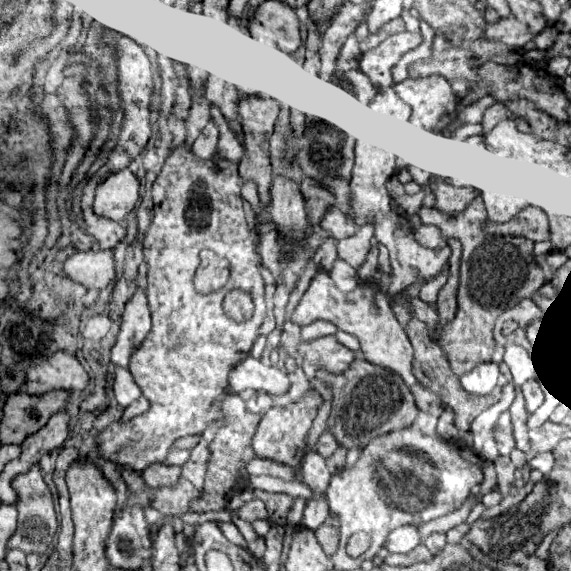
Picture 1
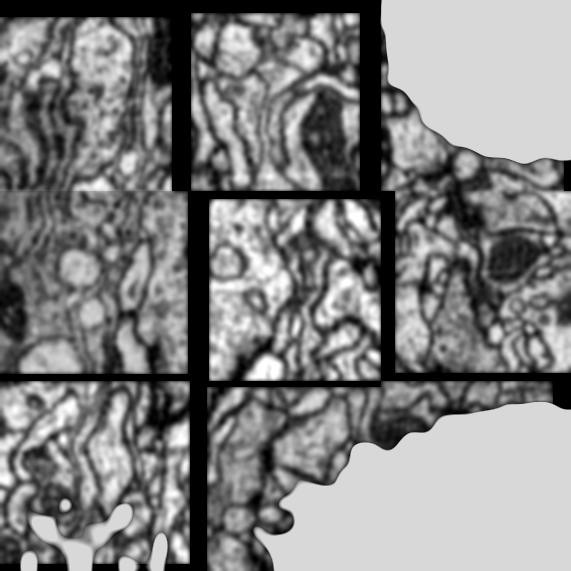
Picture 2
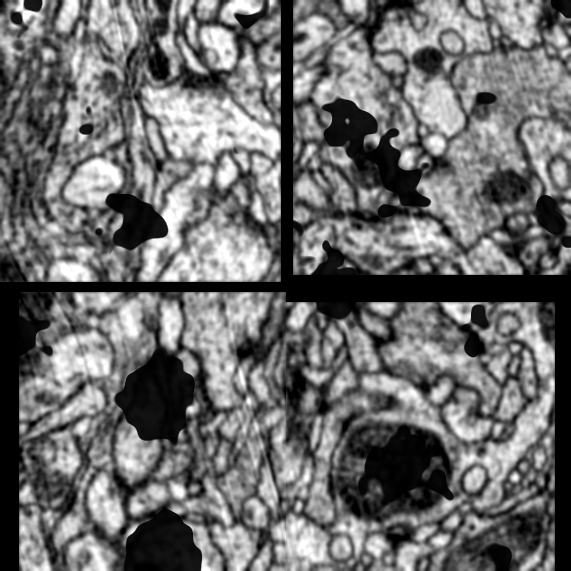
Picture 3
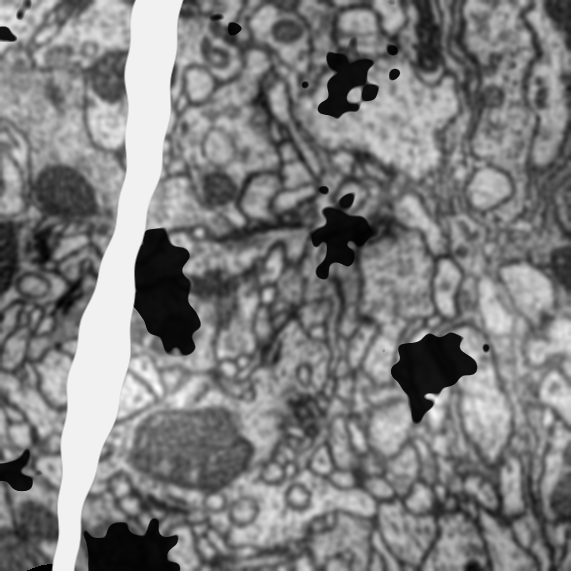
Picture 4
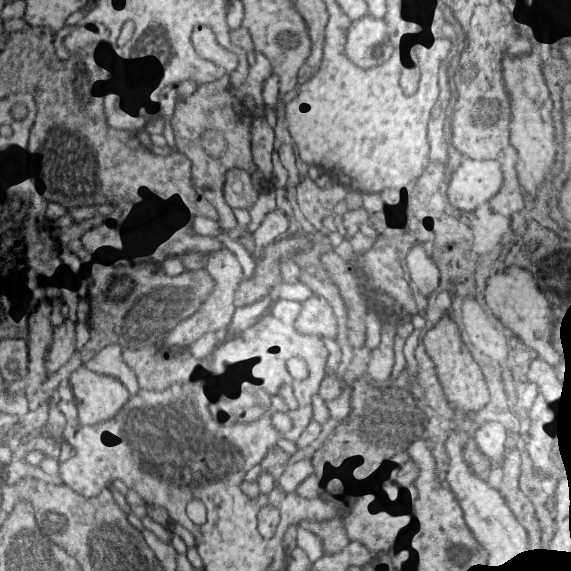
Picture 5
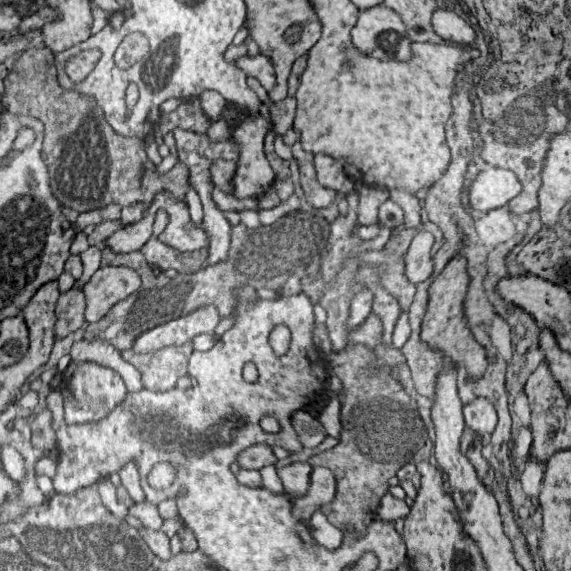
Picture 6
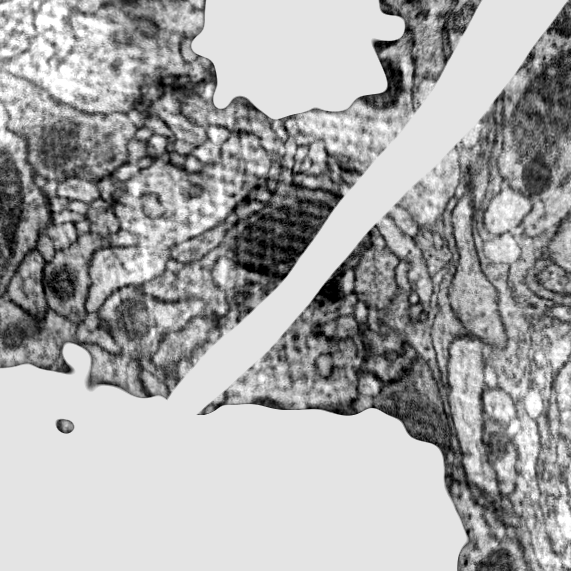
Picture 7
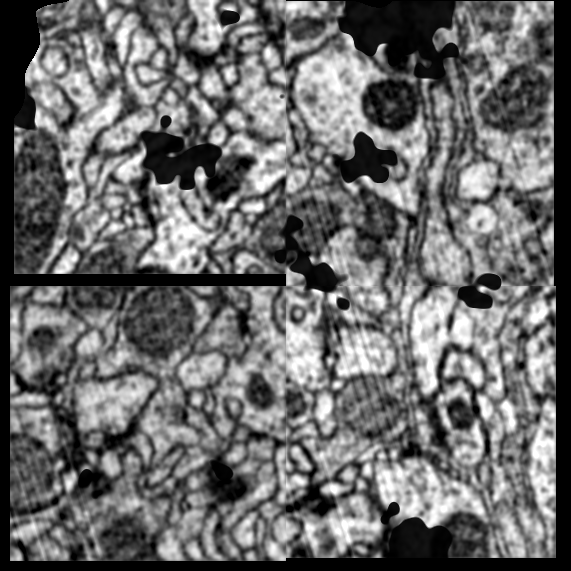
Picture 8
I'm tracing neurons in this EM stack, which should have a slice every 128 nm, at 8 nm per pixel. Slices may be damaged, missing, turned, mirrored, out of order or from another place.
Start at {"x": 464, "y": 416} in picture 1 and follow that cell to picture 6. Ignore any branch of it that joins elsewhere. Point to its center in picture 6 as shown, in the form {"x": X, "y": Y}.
{"x": 263, "y": 259}

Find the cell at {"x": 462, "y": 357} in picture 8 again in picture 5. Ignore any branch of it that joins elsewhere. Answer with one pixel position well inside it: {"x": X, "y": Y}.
{"x": 489, "y": 437}

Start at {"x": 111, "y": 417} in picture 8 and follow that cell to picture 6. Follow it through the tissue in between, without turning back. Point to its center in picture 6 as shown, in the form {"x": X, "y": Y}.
{"x": 244, "y": 528}

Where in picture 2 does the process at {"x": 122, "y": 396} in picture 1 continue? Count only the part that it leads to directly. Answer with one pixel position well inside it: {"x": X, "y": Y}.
{"x": 136, "y": 362}

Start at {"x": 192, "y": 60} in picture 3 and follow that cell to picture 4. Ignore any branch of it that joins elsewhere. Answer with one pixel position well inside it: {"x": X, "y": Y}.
{"x": 387, "y": 5}

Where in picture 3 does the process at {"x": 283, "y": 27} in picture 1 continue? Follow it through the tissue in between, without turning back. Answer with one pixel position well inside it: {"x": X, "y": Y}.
{"x": 220, "y": 45}

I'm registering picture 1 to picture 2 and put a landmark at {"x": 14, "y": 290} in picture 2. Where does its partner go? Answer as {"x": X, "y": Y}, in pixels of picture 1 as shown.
{"x": 18, "y": 293}

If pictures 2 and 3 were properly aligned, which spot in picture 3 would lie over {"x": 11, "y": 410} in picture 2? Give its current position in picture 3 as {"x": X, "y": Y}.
{"x": 33, "y": 407}

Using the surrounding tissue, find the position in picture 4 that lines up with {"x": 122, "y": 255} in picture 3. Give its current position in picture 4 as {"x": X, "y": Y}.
{"x": 464, "y": 253}

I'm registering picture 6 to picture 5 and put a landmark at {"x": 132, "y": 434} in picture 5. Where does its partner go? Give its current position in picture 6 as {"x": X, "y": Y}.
{"x": 121, "y": 428}

